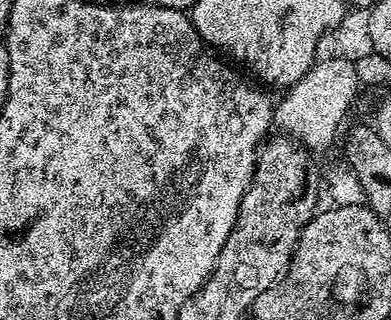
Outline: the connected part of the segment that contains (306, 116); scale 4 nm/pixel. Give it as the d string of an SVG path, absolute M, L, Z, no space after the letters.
M331 56L321 59L300 82L281 95L282 100L274 108L275 125L307 149L322 148L335 138L361 86L353 61Z

